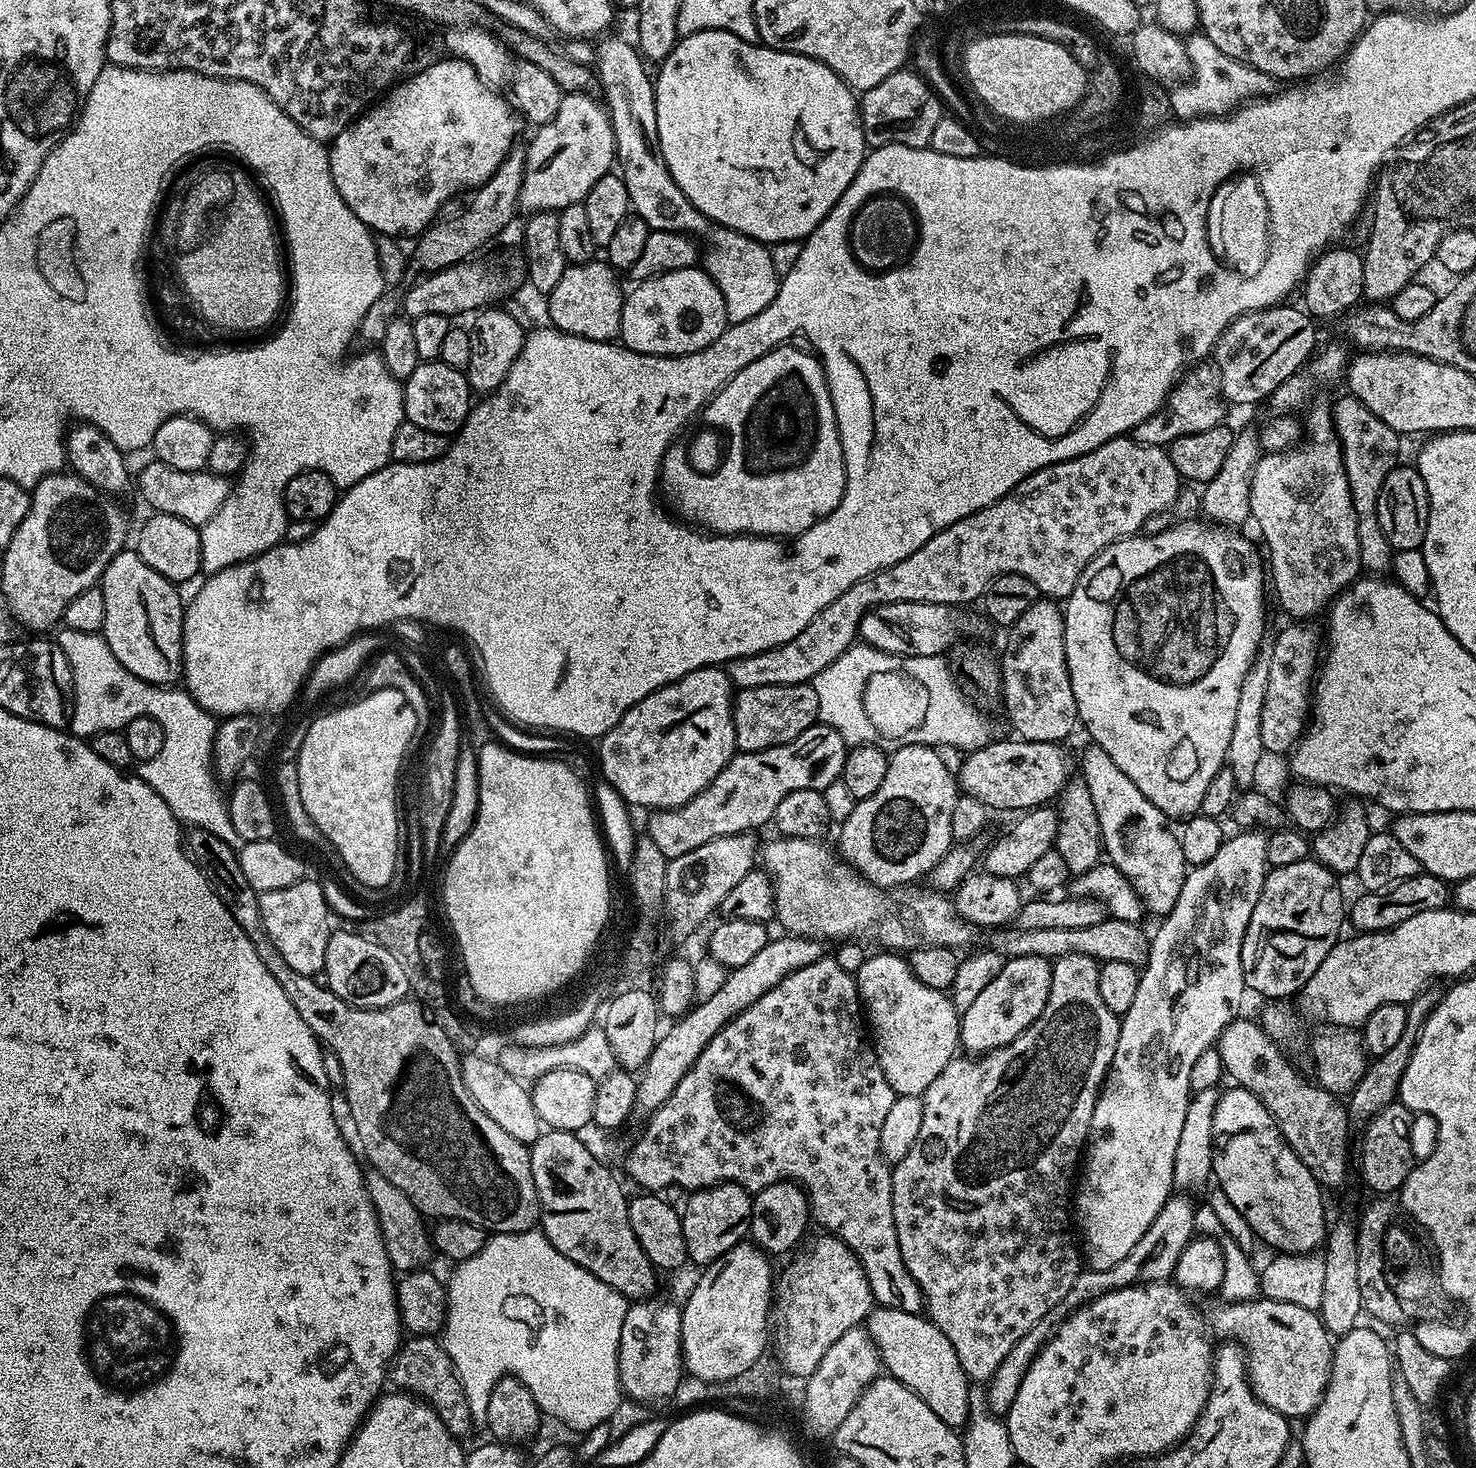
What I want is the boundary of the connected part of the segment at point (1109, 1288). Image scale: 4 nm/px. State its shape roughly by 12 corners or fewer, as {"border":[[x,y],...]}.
{"border":[[1173,1194],[1110,1270],[1081,1271],[1063,1307],[1175,1277],[1194,1204]]}

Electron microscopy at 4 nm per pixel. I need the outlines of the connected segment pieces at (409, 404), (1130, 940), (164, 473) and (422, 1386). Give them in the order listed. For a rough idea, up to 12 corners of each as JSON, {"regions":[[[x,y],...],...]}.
{"regions":[[[426,360],[403,381],[405,420],[451,437],[474,404],[461,369]],[[1103,920],[1078,930],[1008,930],[1005,958],[1050,962],[1086,954],[1097,962],[1148,962],[1140,924]],[[152,458],[135,477],[153,513],[203,526],[230,480]],[[436,1336],[405,1339],[390,1380],[428,1404],[457,1438],[474,1427]]]}

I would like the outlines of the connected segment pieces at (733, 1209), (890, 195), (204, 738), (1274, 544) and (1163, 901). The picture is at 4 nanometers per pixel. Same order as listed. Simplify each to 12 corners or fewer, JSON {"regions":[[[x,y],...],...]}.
{"regions":[[[725,1182],[691,1193],[680,1221],[707,1266],[748,1236],[753,1193]],[[908,192],[852,208],[844,256],[872,280],[916,264],[924,220]],[[59,629],[72,735],[149,716],[166,744],[138,775],[181,825],[237,850],[214,771],[217,717],[172,708],[103,635]],[[1327,403],[1264,452],[1250,516],[1296,622],[1362,572]],[[1101,747],[1080,774],[1103,851],[1151,915],[1188,873],[1179,837]]]}

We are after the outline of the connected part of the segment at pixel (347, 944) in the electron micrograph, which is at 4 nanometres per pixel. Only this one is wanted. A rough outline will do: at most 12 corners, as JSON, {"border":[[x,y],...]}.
{"border":[[356,930],[333,931],[326,987],[356,1008],[410,992],[397,959]]}

